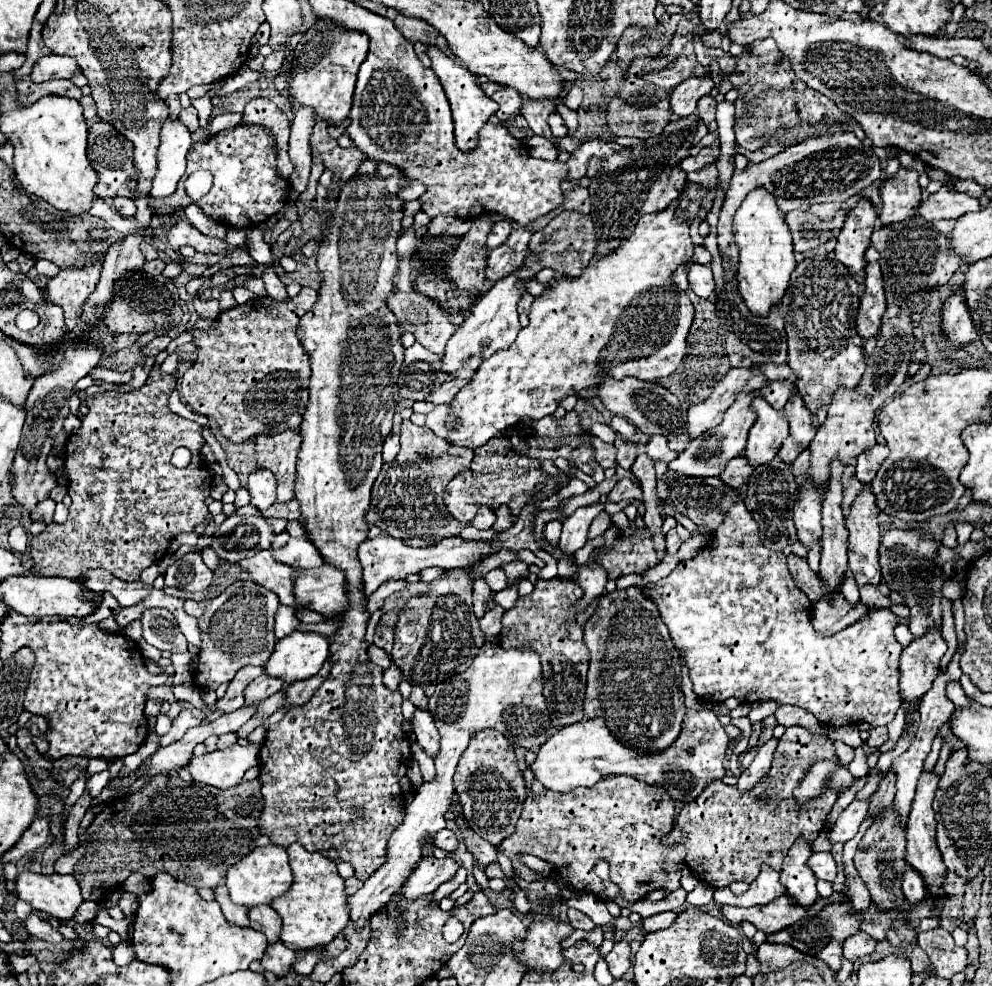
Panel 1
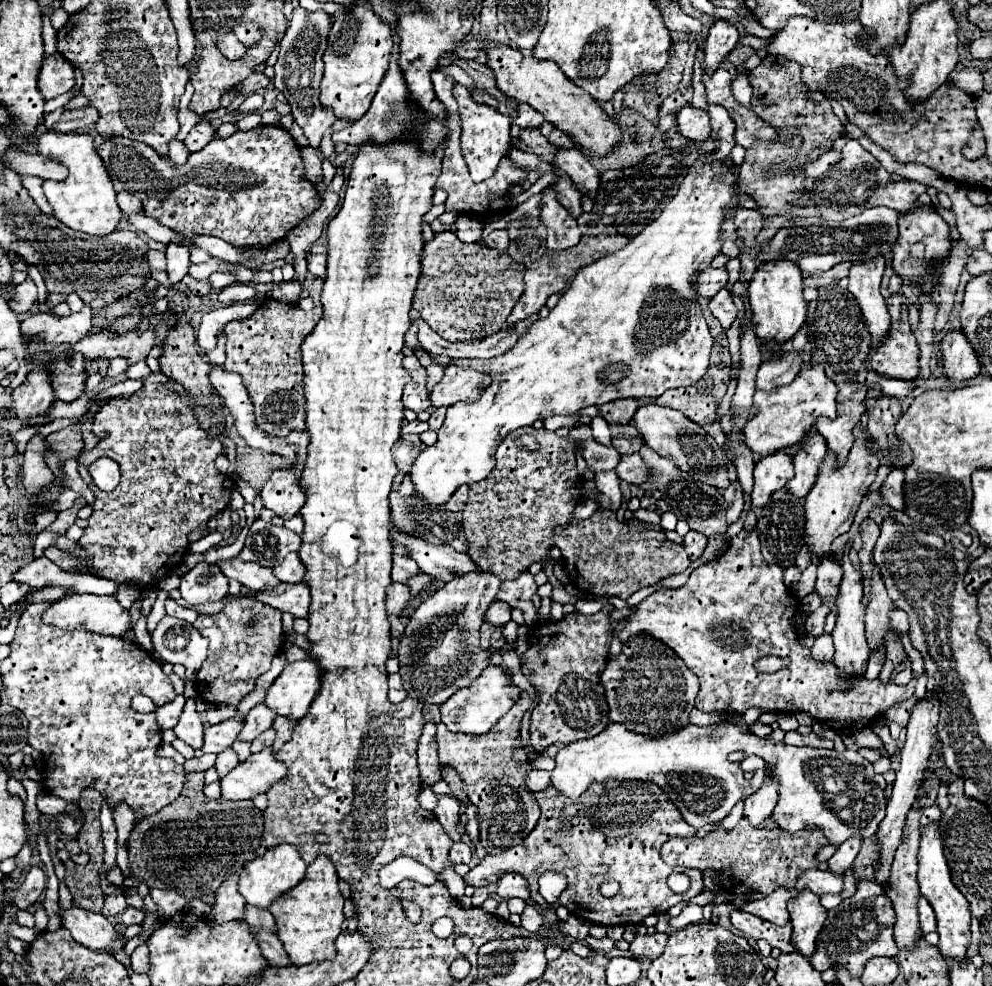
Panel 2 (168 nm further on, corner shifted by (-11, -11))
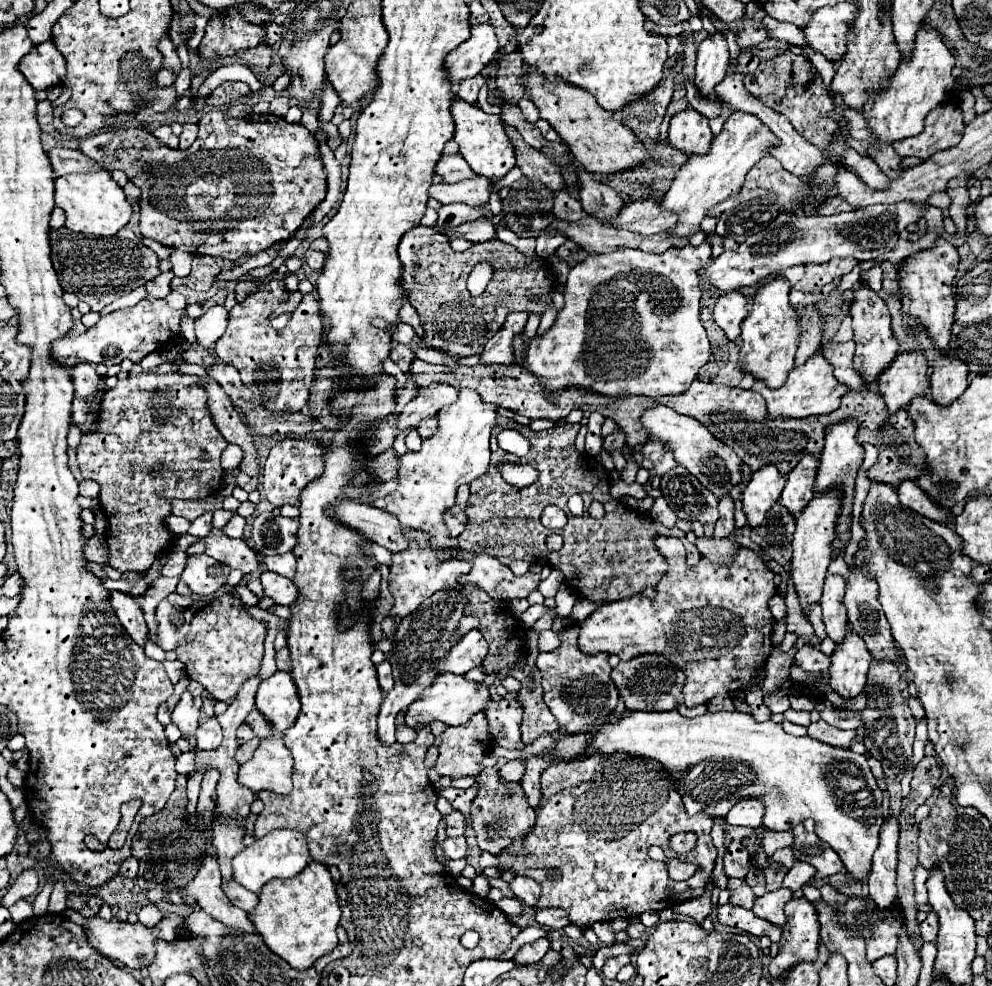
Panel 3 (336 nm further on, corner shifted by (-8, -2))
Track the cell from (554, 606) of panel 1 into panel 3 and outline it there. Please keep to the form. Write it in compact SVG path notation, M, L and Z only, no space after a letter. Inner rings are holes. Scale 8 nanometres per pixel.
M578 624L560 630L560 648L556 648L554 652L542 652L536 658L536 668L542 674L544 702L556 716L560 730L566 734L590 732L594 722L598 718L606 718L618 704L618 690L610 678L612 668L608 664L608 654L584 656L578 650L578 630Z

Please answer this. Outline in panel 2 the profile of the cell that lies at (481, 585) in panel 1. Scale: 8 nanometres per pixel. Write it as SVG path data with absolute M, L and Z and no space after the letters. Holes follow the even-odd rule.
M487 621L481 625L481 647L483 647L483 649L489 647L489 639L491 639L491 635L493 635L495 631L501 633L501 631L503 631L503 625L491 625L491 623L487 623Z

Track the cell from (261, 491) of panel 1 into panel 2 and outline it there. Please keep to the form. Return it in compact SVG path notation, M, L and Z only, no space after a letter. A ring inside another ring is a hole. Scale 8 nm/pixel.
M277 469L271 479L261 489L261 499L267 509L283 519L291 519L305 503L305 493L299 485L299 475L295 469Z

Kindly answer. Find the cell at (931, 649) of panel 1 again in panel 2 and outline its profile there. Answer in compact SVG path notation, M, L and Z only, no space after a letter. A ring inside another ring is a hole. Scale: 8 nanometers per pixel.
M925 695L923 699L919 699L911 711L911 719L907 725L907 741L905 747L901 749L901 767L897 771L897 779L893 783L893 795L887 801L887 815L879 825L877 837L881 843L881 871L877 873L877 881L879 883L887 883L887 875L889 875L889 865L893 861L895 849L901 843L901 829L905 823L905 811L909 811L909 807L913 805L913 799L917 797L917 791L921 787L923 781L923 773L927 767L927 759L931 755L933 745L937 743L937 719L939 719L939 697L937 695Z

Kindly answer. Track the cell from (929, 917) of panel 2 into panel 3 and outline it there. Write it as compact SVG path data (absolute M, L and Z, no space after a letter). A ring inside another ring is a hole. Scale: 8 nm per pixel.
M928 912L928 918L920 924L920 930L924 942L934 942L938 936L938 916L934 912Z

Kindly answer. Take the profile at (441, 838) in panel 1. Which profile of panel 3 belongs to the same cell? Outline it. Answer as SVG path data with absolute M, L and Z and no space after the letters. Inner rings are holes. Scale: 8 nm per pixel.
M458 836L458 838L446 838L442 844L442 852L446 858L450 860L458 860L466 856L466 838Z

